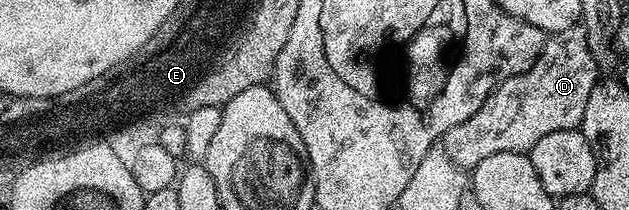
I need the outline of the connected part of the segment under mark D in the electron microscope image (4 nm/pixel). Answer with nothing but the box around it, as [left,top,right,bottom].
[443,31,599,170]

